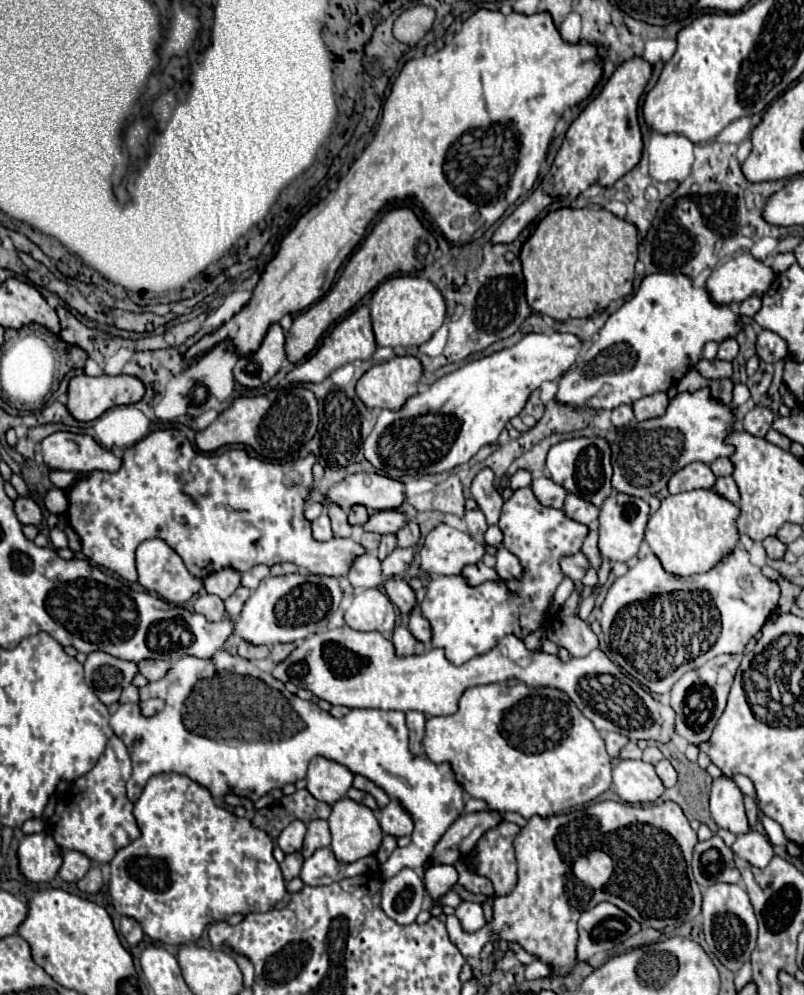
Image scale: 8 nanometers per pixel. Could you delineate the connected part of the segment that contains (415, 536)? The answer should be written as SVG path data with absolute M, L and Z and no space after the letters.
M410 520L402 530L396 532L398 536L398 546L400 548L406 548L406 546L416 546L418 540L420 540L420 528L414 520Z

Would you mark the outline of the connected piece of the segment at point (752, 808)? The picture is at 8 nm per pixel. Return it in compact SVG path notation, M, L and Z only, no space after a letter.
M746 796L744 804L746 804L748 824L750 824L750 828L756 828L756 824L758 824L758 806L756 806L756 800L754 800L754 798L750 798L750 796Z

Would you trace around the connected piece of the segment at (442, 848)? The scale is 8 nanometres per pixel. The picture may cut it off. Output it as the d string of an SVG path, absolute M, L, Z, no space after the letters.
M494 810L462 814L436 844L432 860L438 864L454 864L460 858L466 858L476 846L478 838L496 828L500 822L504 822L504 818Z

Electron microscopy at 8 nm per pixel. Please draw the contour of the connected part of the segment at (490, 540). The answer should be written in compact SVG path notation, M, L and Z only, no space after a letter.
M490 526L486 530L486 534L484 534L484 540L486 540L486 544L490 544L494 548L502 546L502 532L500 532L500 528L498 526Z

